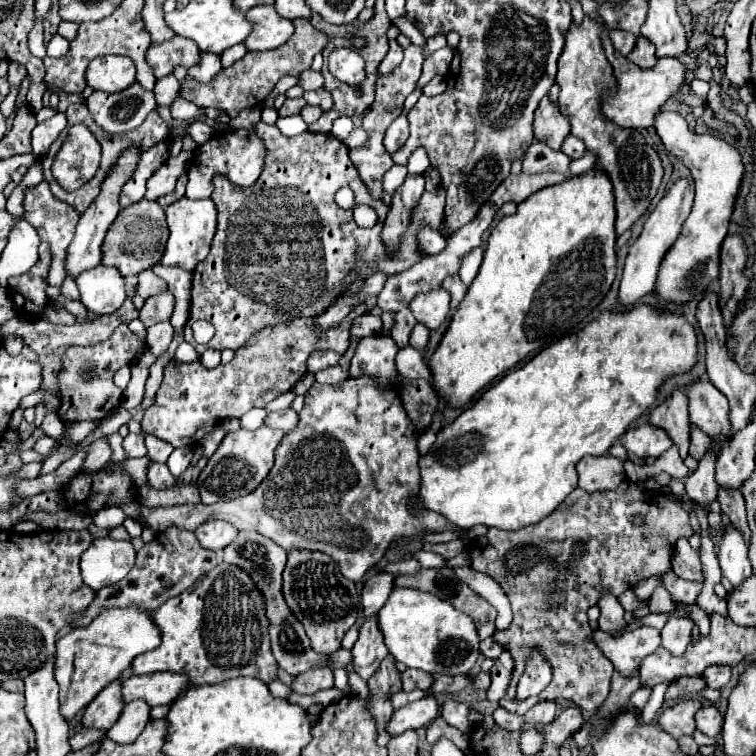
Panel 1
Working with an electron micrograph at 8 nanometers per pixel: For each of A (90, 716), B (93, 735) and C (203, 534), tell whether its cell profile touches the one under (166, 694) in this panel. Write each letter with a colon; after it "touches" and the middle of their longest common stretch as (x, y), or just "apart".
A: touches (121, 691)
B: apart
C: apart

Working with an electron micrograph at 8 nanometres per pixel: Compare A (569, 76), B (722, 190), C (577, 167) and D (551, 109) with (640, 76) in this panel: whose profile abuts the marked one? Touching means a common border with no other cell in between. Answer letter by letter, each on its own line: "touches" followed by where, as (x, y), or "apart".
A: touches (609, 93)
B: touches (656, 117)
C: apart
D: apart

